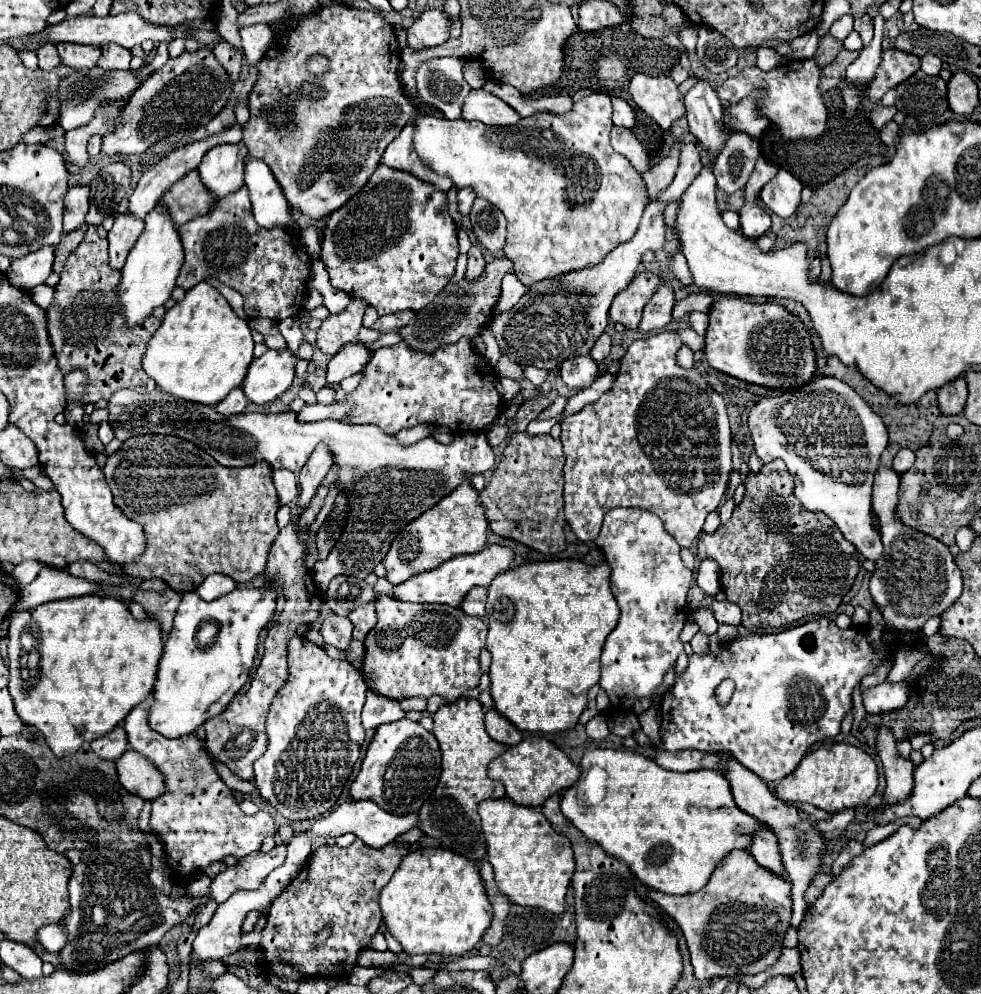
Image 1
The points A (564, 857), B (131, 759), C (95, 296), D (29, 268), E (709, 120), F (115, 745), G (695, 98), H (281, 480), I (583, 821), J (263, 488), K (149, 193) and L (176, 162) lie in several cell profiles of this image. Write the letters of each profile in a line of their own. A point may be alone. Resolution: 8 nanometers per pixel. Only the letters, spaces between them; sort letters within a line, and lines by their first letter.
A
B
C
D
E G
F
H
I
J
K L

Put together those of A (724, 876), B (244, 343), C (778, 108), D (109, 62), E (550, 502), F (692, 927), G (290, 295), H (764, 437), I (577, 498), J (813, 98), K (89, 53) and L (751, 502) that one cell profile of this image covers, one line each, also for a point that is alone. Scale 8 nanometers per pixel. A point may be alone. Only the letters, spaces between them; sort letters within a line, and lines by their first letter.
A F
B
C J
D
E
G
H
I
K
L

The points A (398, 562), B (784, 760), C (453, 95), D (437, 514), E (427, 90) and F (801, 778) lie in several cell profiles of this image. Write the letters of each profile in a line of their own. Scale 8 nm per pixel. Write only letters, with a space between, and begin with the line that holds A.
A D
B
C E
F

